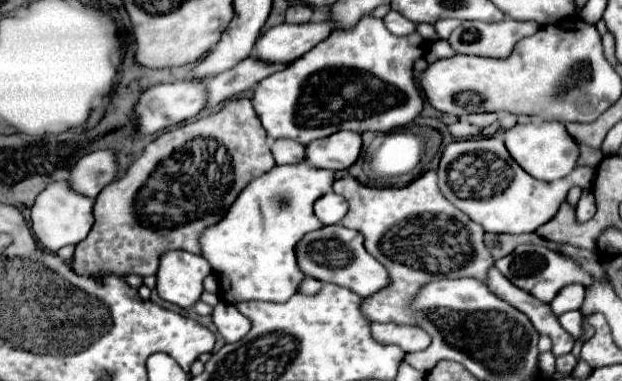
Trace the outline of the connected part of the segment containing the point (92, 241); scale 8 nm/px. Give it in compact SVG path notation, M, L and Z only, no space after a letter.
M231 99L217 113L201 117L197 121L185 123L181 127L161 133L151 141L143 155L127 169L127 173L109 183L95 199L95 225L87 239L83 239L73 257L73 269L79 275L155 275L159 269L159 259L167 251L187 251L201 255L199 235L205 227L217 223L243 187L275 167L275 159L269 149L265 129L251 105L251 99Z

